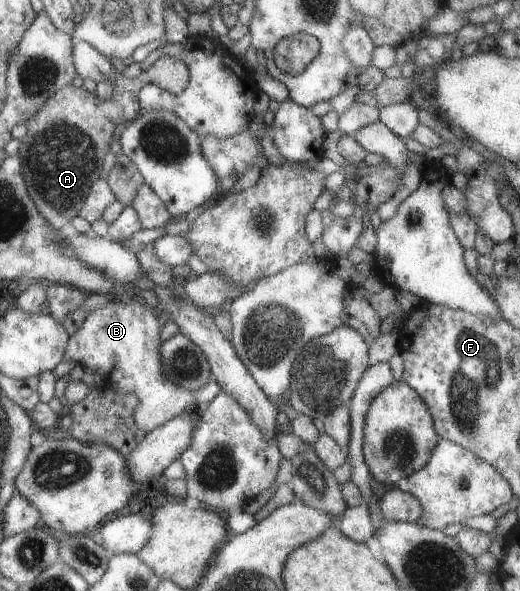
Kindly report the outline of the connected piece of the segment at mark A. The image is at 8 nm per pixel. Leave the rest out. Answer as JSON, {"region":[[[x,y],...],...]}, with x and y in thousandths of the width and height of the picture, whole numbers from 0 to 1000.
{"region":[[[313,93],[258,134],[227,124],[213,142],[212,164],[196,173],[181,157],[163,154],[160,146],[127,142],[90,166],[83,179],[46,206],[50,225],[35,237],[33,257],[42,267],[42,296],[71,359],[102,387],[113,387],[150,365],[171,316],[190,303],[217,223],[267,195],[265,152],[290,140],[329,159],[340,159],[362,140],[360,113],[348,102]]]}

